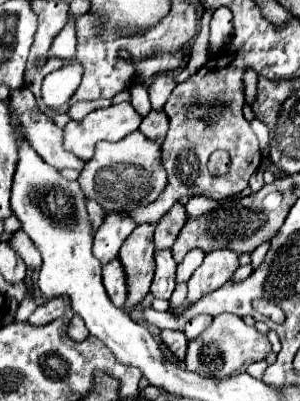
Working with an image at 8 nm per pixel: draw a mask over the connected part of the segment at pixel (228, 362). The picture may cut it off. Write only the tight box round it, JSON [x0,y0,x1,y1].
[184,314,272,378]

